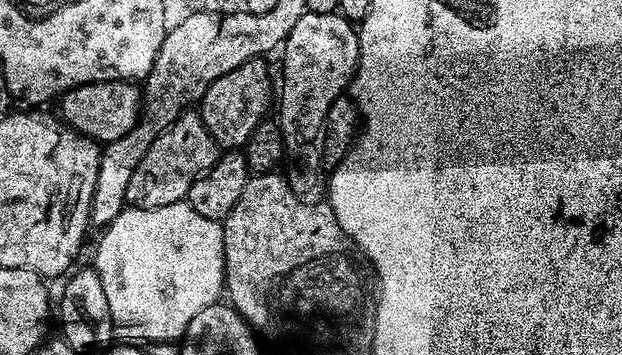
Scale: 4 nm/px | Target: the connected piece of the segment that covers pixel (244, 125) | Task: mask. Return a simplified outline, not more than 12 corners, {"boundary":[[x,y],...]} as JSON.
{"boundary":[[266,59],[221,74],[198,101],[220,149],[242,149],[273,104]]}

